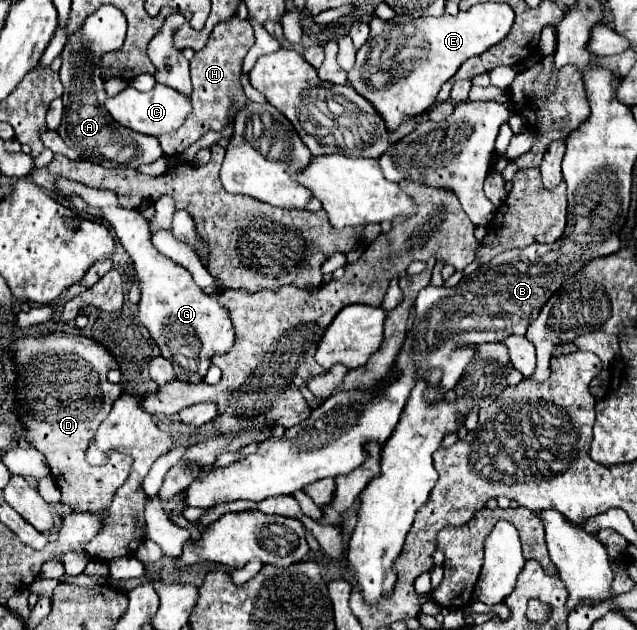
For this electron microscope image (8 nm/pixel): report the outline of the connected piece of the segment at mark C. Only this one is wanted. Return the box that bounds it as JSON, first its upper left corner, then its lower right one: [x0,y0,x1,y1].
[105,84,191,136]

